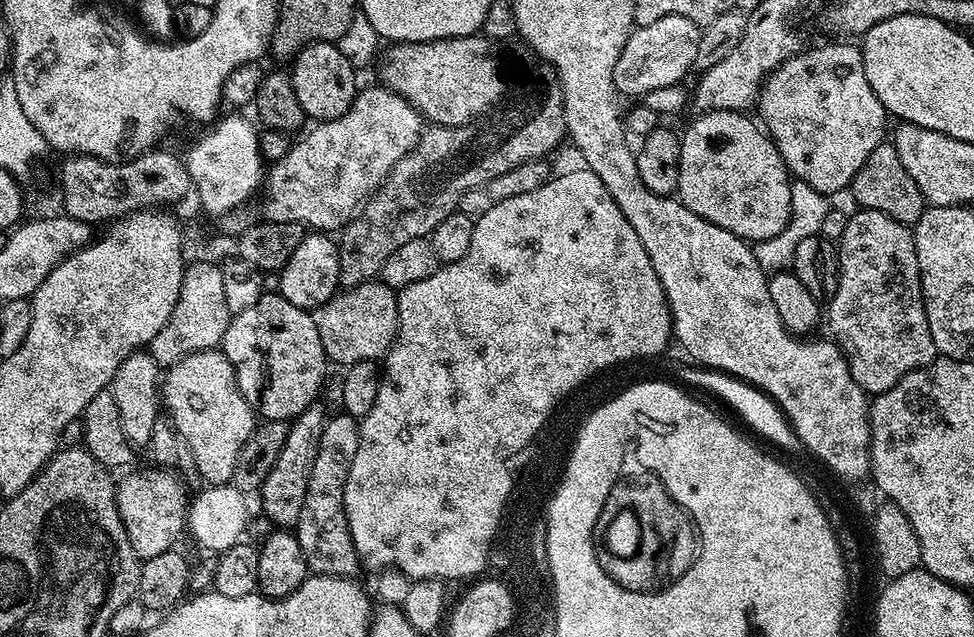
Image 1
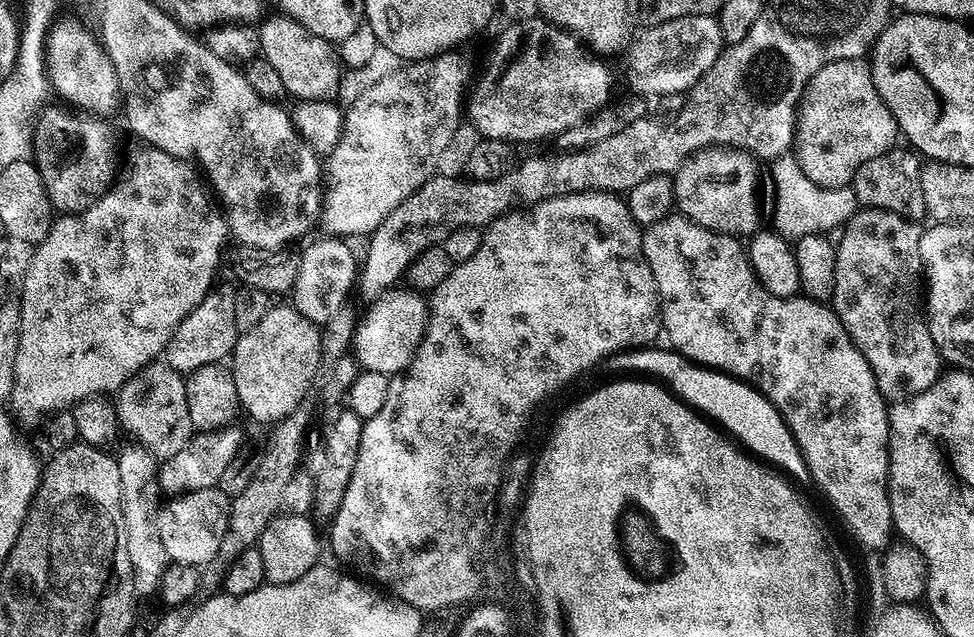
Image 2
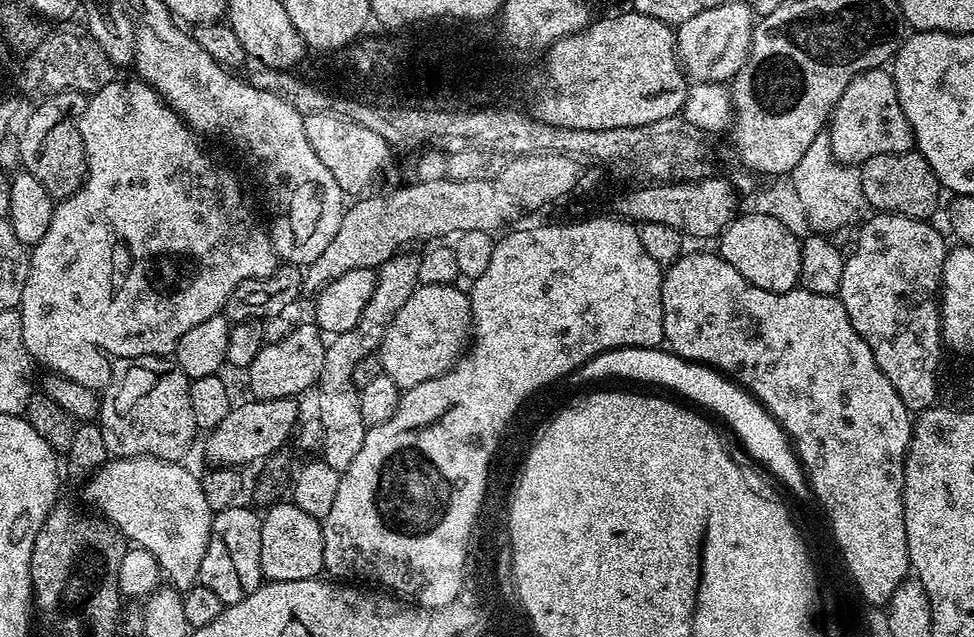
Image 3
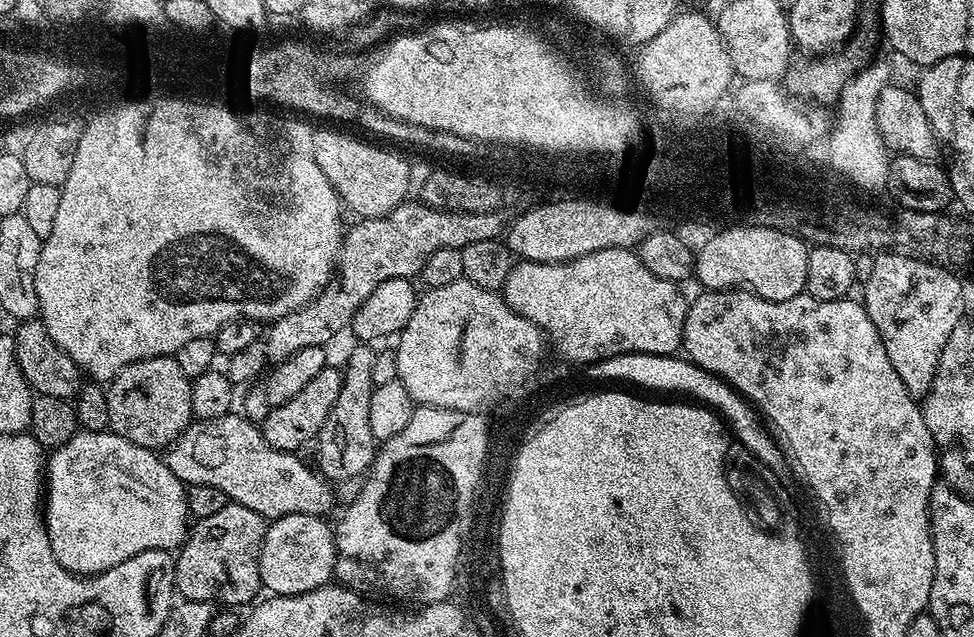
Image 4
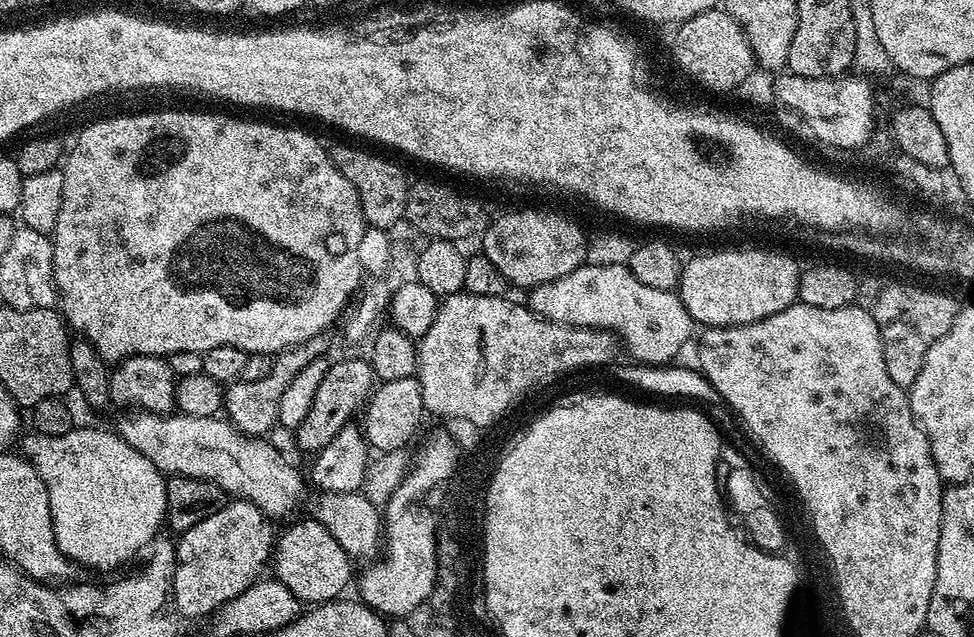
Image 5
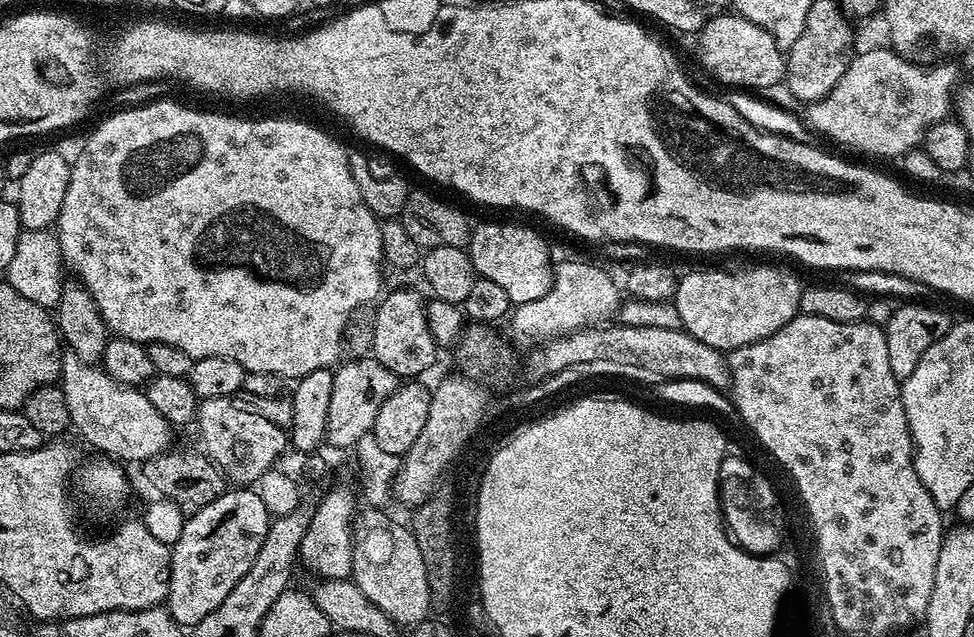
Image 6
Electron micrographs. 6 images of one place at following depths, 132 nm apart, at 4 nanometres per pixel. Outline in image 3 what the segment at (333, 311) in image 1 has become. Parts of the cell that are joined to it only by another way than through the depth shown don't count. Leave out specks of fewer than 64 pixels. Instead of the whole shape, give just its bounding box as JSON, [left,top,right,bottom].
[380,284,472,390]

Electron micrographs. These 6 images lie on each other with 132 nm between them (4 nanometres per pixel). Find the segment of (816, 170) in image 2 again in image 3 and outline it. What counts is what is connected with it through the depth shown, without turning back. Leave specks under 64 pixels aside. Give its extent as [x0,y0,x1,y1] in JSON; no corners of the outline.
[826,67,913,166]

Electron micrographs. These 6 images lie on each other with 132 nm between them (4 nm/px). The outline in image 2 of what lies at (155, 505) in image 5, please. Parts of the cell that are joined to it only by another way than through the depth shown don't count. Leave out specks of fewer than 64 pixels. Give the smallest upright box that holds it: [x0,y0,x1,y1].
[160,486,229,566]

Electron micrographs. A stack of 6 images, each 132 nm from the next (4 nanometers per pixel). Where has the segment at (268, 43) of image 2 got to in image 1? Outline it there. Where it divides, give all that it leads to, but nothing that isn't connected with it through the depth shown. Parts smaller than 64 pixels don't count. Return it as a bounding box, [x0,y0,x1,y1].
[290,40,357,122]

